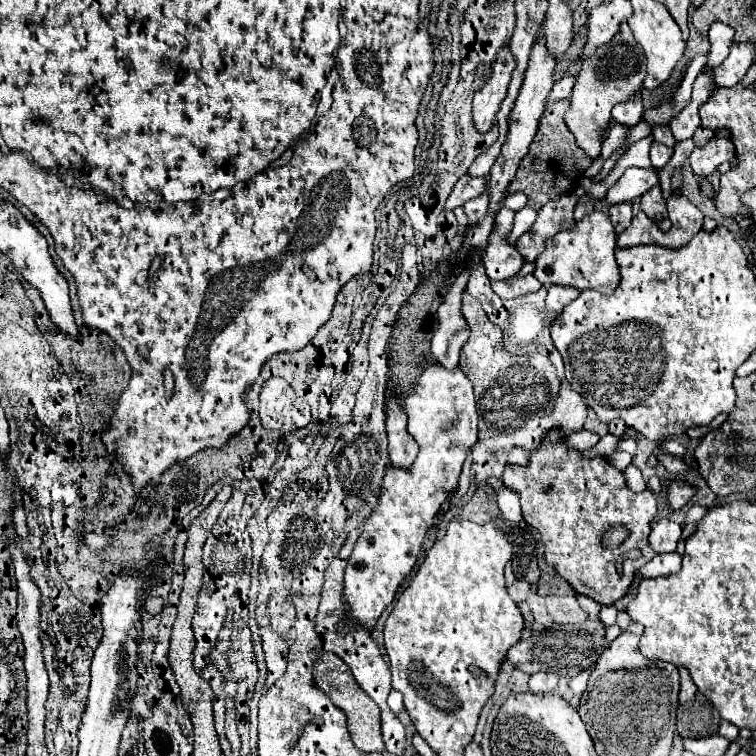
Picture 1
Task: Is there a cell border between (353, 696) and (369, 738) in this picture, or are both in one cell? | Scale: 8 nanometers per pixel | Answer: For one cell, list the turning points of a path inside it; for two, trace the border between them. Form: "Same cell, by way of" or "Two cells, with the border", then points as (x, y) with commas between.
Same cell, by way of (355, 719)

